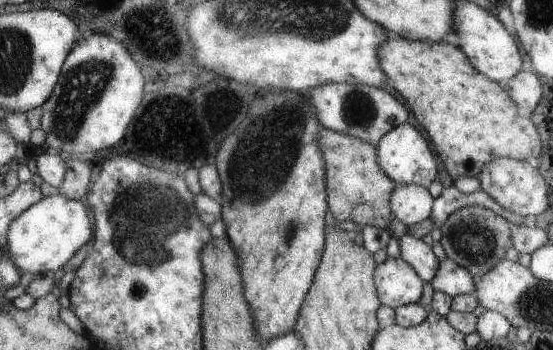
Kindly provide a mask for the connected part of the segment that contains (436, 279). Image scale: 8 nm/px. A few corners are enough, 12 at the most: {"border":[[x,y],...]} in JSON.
{"border":[[451,258],[439,261],[430,286],[450,298],[474,294],[475,280]]}

